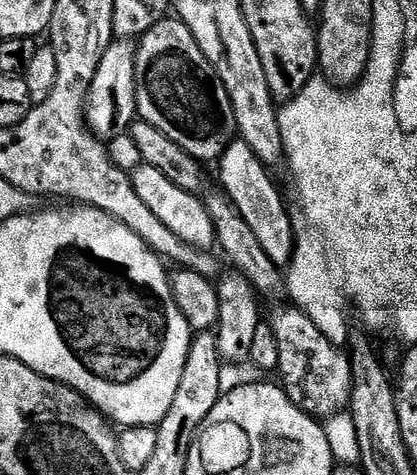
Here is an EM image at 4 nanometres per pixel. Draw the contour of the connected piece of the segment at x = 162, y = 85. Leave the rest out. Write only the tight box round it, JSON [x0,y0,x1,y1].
[135,19,235,162]

